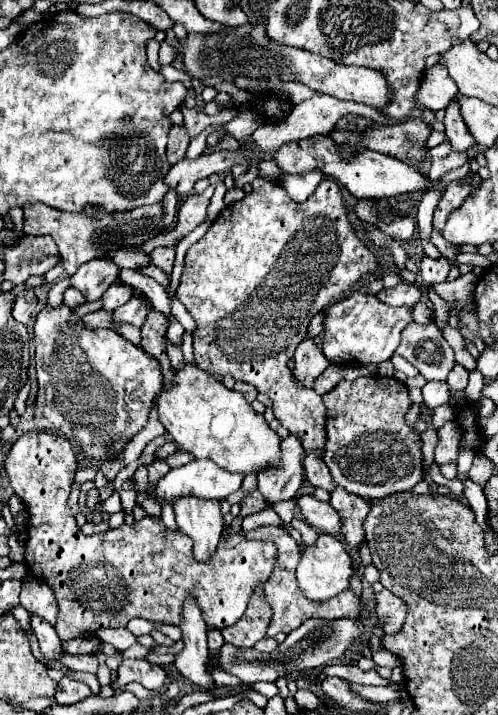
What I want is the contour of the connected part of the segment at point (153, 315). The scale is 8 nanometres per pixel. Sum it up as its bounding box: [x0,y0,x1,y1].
[141,307,173,381]

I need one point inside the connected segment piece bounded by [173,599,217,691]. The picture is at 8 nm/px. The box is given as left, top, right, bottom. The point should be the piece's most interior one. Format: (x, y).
(192, 661)

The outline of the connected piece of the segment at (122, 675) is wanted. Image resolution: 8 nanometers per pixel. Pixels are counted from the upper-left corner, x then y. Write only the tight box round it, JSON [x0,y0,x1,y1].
[117,659,167,691]

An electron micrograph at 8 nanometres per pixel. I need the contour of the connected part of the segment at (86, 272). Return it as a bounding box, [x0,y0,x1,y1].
[71,259,121,301]

